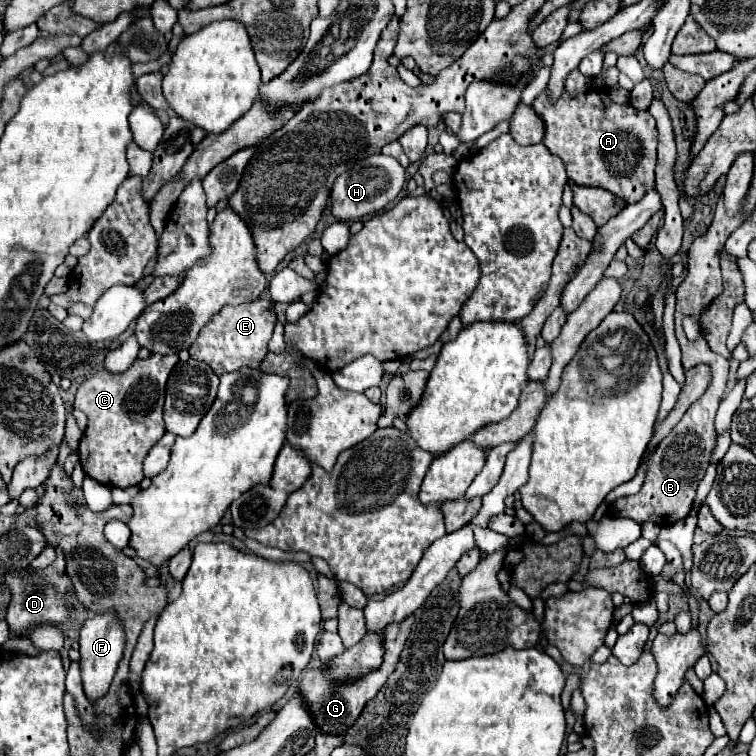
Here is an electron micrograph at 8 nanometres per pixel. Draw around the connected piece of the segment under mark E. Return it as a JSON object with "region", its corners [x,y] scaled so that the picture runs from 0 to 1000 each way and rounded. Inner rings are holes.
{"region":[[[341,394],[331,401],[296,406],[288,411],[288,417],[283,417],[283,422],[278,422],[278,427],[272,427],[262,448],[251,456],[251,472],[275,480],[286,496],[304,493],[317,485],[339,488],[354,467],[354,451],[360,446],[365,425],[368,419],[357,397]]]}

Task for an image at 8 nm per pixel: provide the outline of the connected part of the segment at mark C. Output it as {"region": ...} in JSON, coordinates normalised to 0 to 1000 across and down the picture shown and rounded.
{"region":[[[201,467],[193,475],[180,475],[164,493],[124,493],[106,507],[98,538],[111,544],[116,565],[106,583],[106,615],[111,626],[140,644],[175,644],[190,634],[188,612],[198,591],[220,573],[214,554],[217,512],[225,491],[235,480],[235,470]]]}

